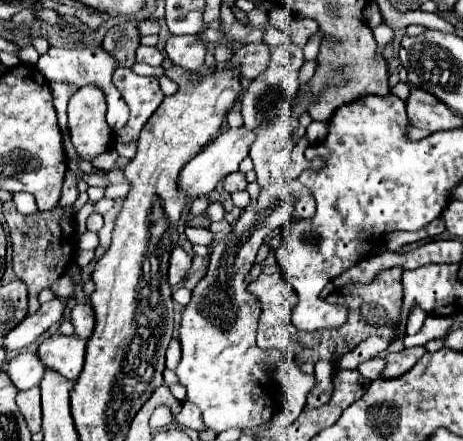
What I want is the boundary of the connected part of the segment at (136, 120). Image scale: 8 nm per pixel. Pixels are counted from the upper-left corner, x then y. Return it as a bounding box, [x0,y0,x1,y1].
[112,68,164,142]

